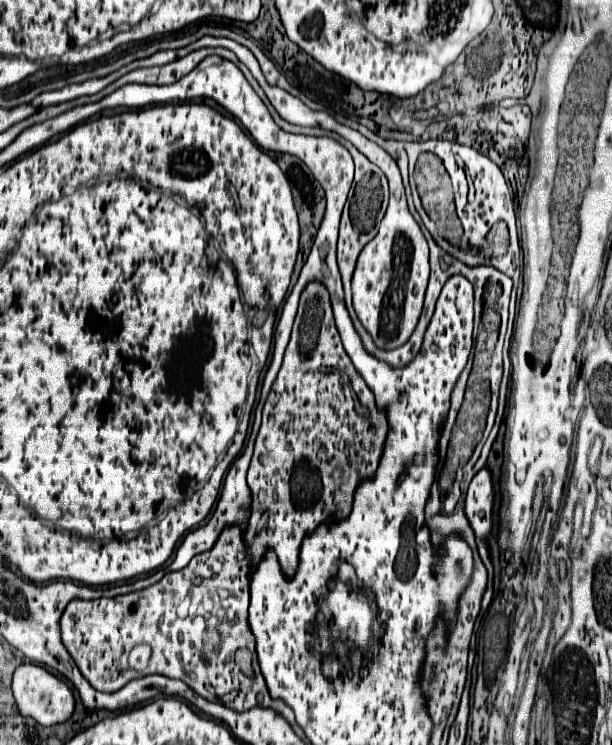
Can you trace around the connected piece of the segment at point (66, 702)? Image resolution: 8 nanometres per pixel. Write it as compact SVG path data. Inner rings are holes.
M24 663L16 669L14 679L12 679L12 691L14 691L20 713L24 717L36 719L40 725L64 723L72 717L74 707L76 707L76 699L74 699L72 689L68 687L68 683L62 681L60 677L56 677L54 673L50 673L48 669L34 665L34 663Z

